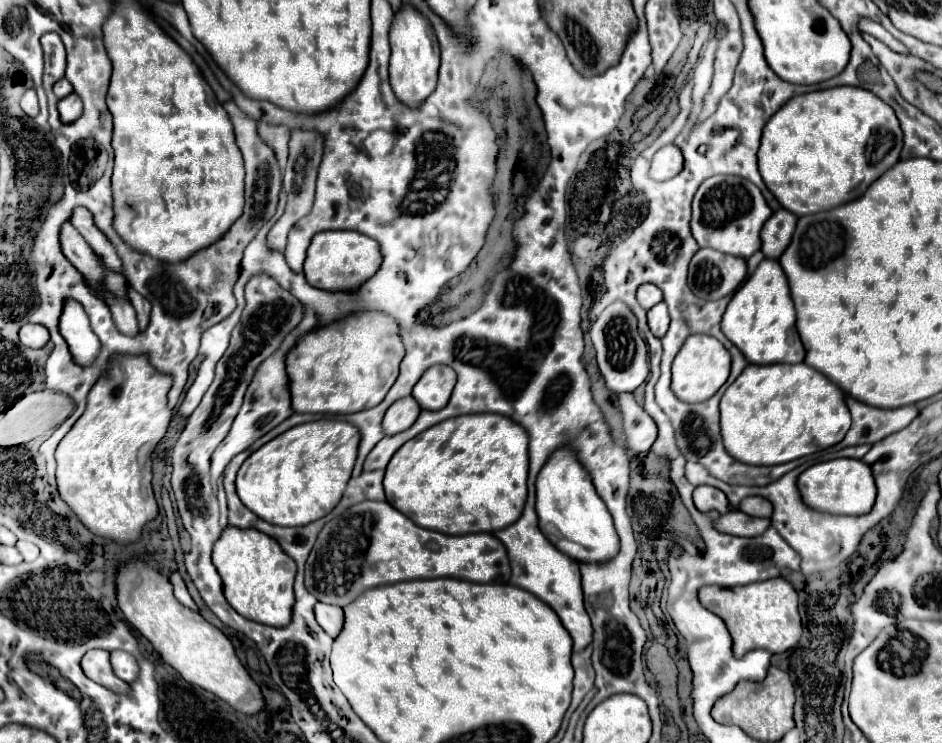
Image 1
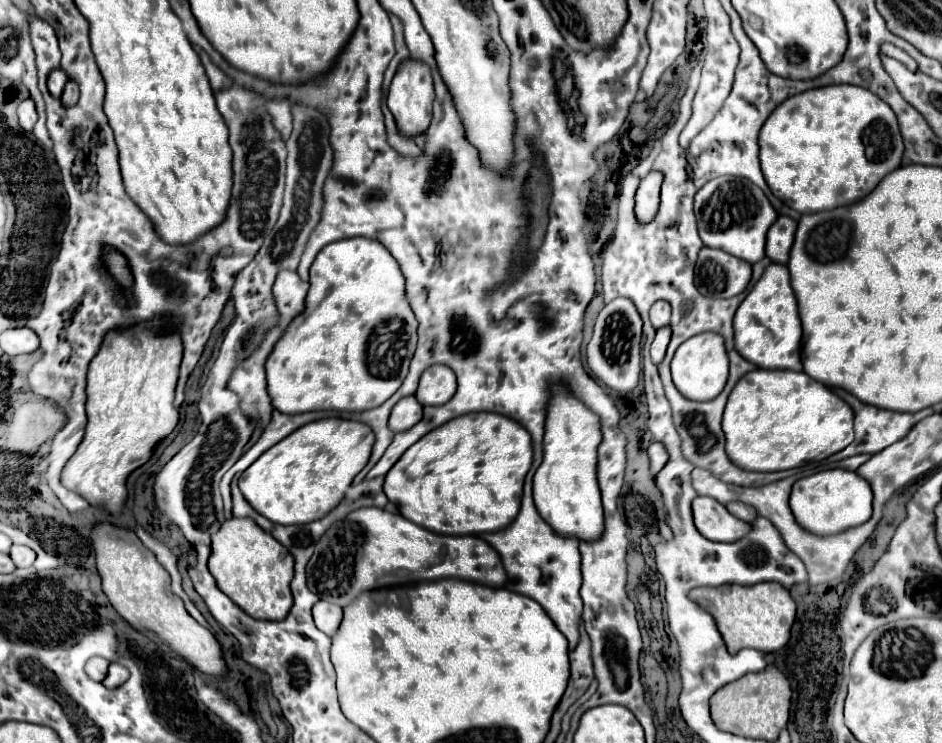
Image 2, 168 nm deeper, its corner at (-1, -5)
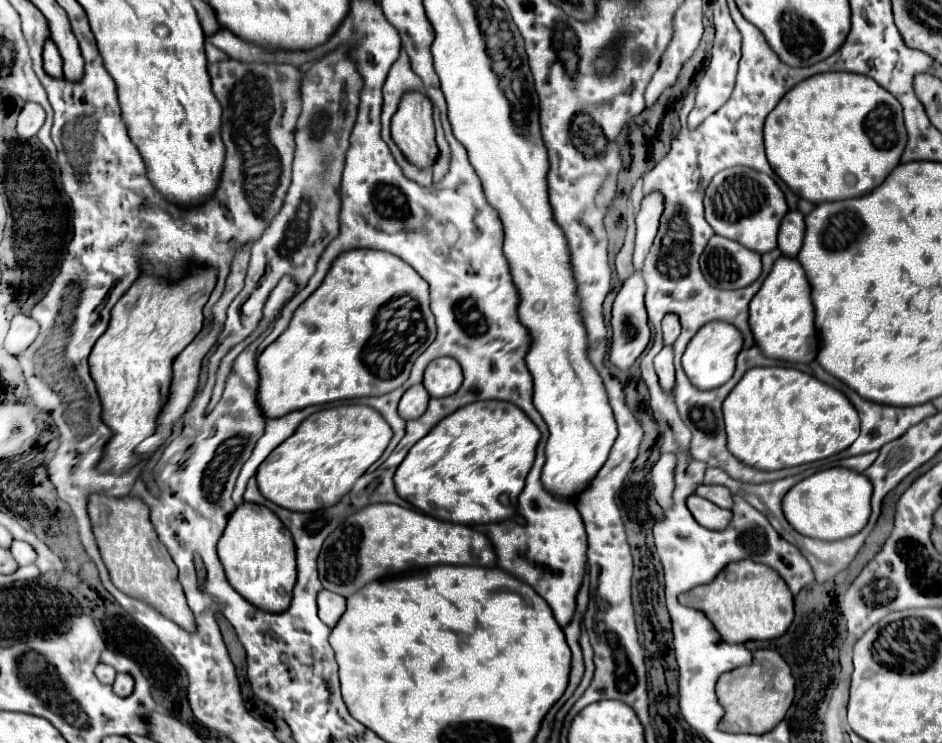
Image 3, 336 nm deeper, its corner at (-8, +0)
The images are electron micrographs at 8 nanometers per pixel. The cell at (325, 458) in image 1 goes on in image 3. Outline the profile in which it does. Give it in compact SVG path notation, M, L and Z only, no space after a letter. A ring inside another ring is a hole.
M346 404L320 410L308 416L300 428L260 464L256 474L258 488L270 502L296 512L314 512L332 506L348 494L352 484L382 456L390 440L392 428L374 408Z

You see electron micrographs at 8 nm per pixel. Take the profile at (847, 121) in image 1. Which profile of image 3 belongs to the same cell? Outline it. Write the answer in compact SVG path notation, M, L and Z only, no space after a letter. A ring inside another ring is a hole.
M826 72L790 88L764 122L766 156L788 188L814 204L872 192L898 166L906 146L900 102L870 76Z

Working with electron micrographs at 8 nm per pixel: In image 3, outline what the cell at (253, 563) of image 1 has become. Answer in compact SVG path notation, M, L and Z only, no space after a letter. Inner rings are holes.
M242 502L236 506L218 542L218 556L224 564L228 582L248 602L266 612L288 610L292 588L296 584L296 550L290 530L272 510L254 502Z

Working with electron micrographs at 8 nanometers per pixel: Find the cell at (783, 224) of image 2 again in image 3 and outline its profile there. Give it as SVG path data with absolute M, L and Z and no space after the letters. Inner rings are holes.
M792 210L784 216L778 232L778 248L784 256L794 258L804 242L804 216L798 210Z

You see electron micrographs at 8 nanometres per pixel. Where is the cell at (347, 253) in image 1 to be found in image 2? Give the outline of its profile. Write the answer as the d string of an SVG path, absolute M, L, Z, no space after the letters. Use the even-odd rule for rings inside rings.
M365 237L341 239L341 241L335 241L335 243L329 243L329 245L325 245L325 249L321 249L321 253L315 257L315 261L311 265L311 287L309 287L307 301L305 301L305 311L287 327L285 335L277 341L273 353L267 359L265 369L267 369L267 385L269 385L267 389L269 389L269 395L271 395L271 403L281 413L305 413L305 411L349 411L349 413L359 413L359 411L379 407L401 387L401 383L407 375L407 369L409 369L409 361L415 353L415 343L417 343L417 321L415 321L415 315L413 315L413 311L409 309L409 305L405 301L405 279L401 275L399 263L393 259L393 255L379 241L365 239ZM391 319L401 319L403 327L397 327L397 333L381 333L381 337L377 337L379 325L391 321Z

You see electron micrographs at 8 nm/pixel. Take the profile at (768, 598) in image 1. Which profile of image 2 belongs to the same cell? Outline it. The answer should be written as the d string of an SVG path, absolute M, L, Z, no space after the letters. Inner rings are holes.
M759 583L753 587L743 587L743 585L697 587L691 589L689 597L715 617L717 627L731 655L739 653L745 647L763 653L773 653L783 649L791 639L791 627L795 621L797 605L791 599L789 591L779 583Z

